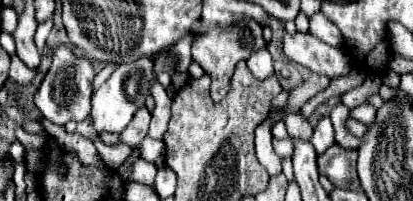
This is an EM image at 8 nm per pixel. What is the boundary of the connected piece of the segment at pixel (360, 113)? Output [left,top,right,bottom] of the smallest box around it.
[350,103,376,125]

